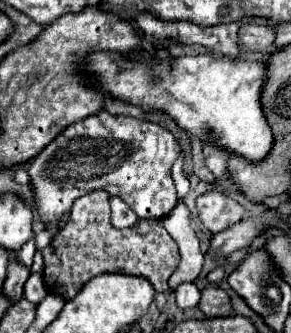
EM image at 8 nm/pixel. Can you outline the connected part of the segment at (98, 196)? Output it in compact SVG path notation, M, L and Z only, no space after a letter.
M106 190L90 192L78 198L72 206L70 222L54 236L50 248L42 250L44 256L44 282L50 294L72 300L82 286L104 272L138 274L152 282L158 292L168 290L168 278L178 268L180 252L176 242L166 232L160 218L138 220L134 228L118 230L110 222L110 202Z

